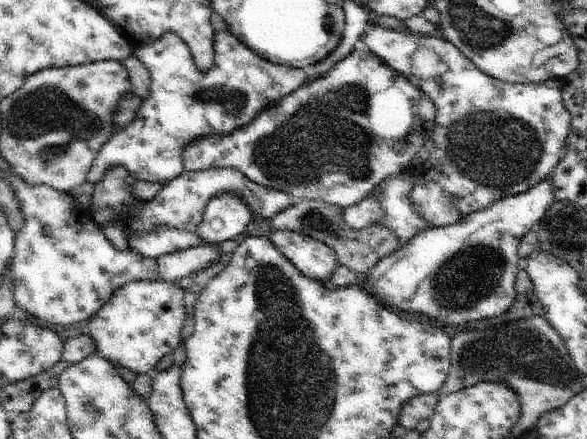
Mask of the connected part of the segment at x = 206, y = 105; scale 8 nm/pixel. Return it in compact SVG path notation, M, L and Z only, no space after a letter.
M228 29L215 32L213 52L214 66L204 74L196 68L189 46L176 32L164 32L154 44L133 49L133 56L150 72L150 94L142 100L134 122L100 148L87 182L96 185L110 166L122 166L136 181L168 184L185 171L182 150L190 142L242 128L262 110L309 82L308 70L268 62Z

